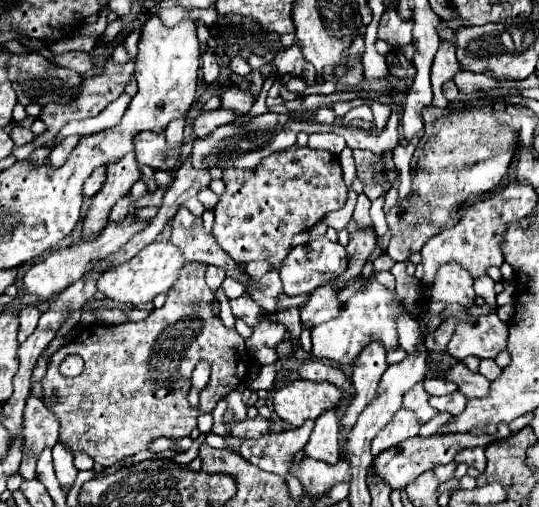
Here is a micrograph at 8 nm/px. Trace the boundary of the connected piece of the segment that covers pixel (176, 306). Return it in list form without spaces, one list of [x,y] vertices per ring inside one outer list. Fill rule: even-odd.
[[[187,261],[179,281],[169,289],[167,301],[161,309],[153,309],[147,319],[137,323],[121,323],[121,325],[99,325],[93,323],[85,327],[75,341],[53,353],[49,359],[49,369],[41,381],[45,403],[59,419],[59,441],[63,441],[73,453],[83,451],[95,463],[103,467],[111,467],[123,457],[135,455],[147,449],[149,441],[157,437],[185,437],[197,425],[197,415],[211,411],[219,399],[223,399],[229,391],[233,391],[239,383],[247,379],[247,353],[243,337],[235,327],[225,327],[219,315],[213,311],[213,293],[205,283],[205,267],[199,261]],[[67,355],[79,355],[85,361],[83,373],[77,377],[65,377],[59,371],[61,361]],[[207,359],[211,363],[211,379],[207,387],[199,393],[199,405],[191,407],[187,401],[191,387],[191,371],[197,361]]]

